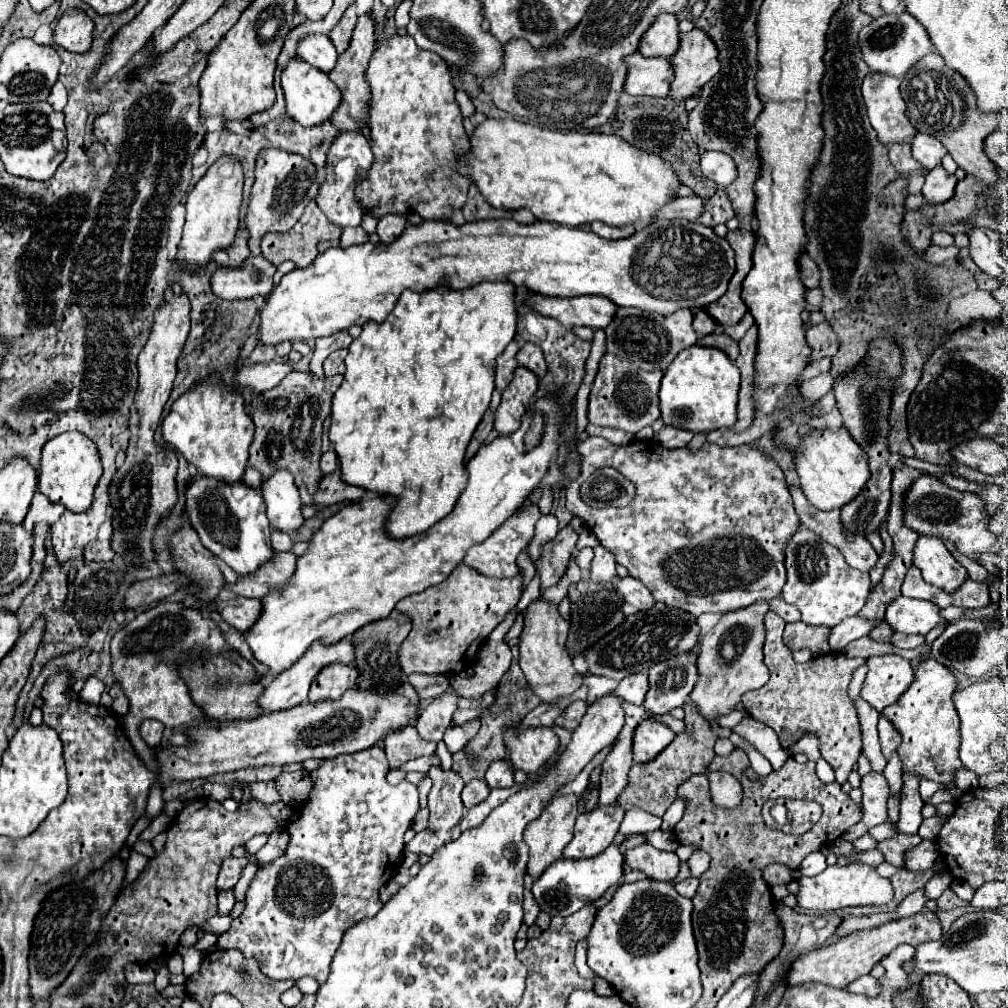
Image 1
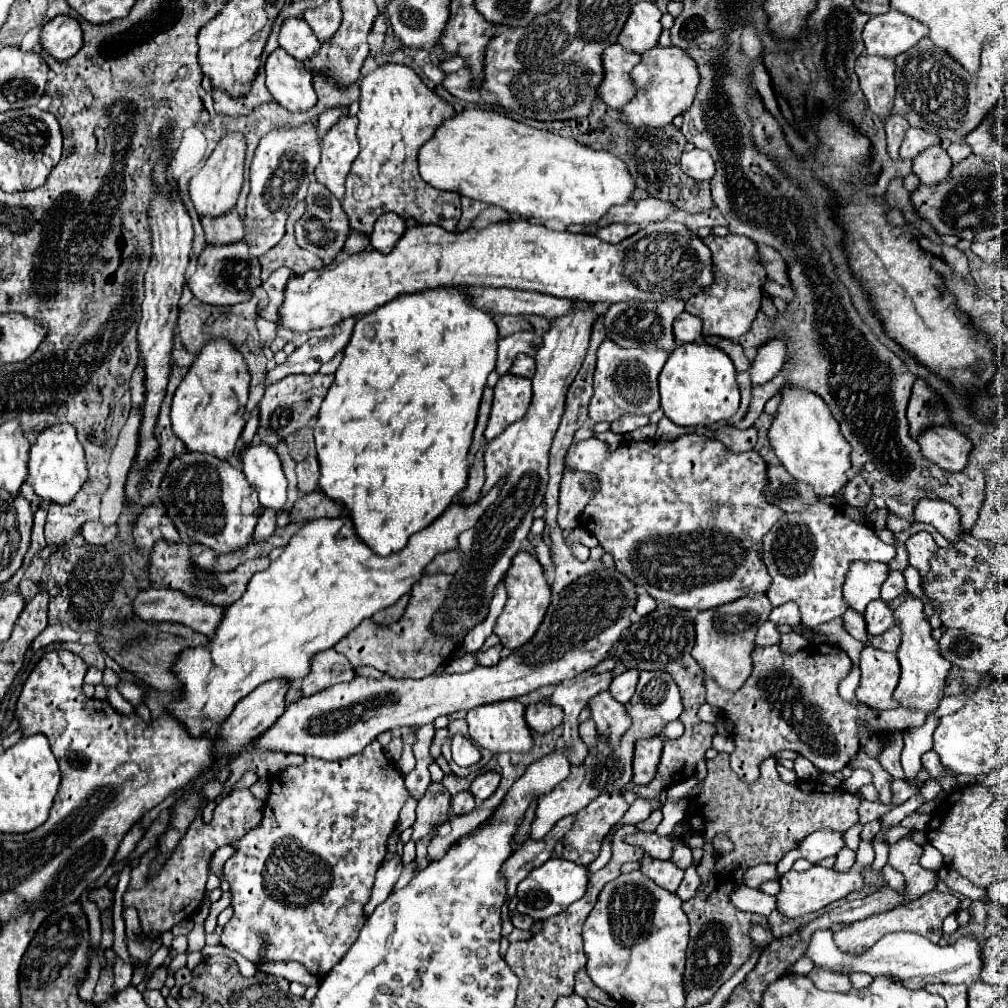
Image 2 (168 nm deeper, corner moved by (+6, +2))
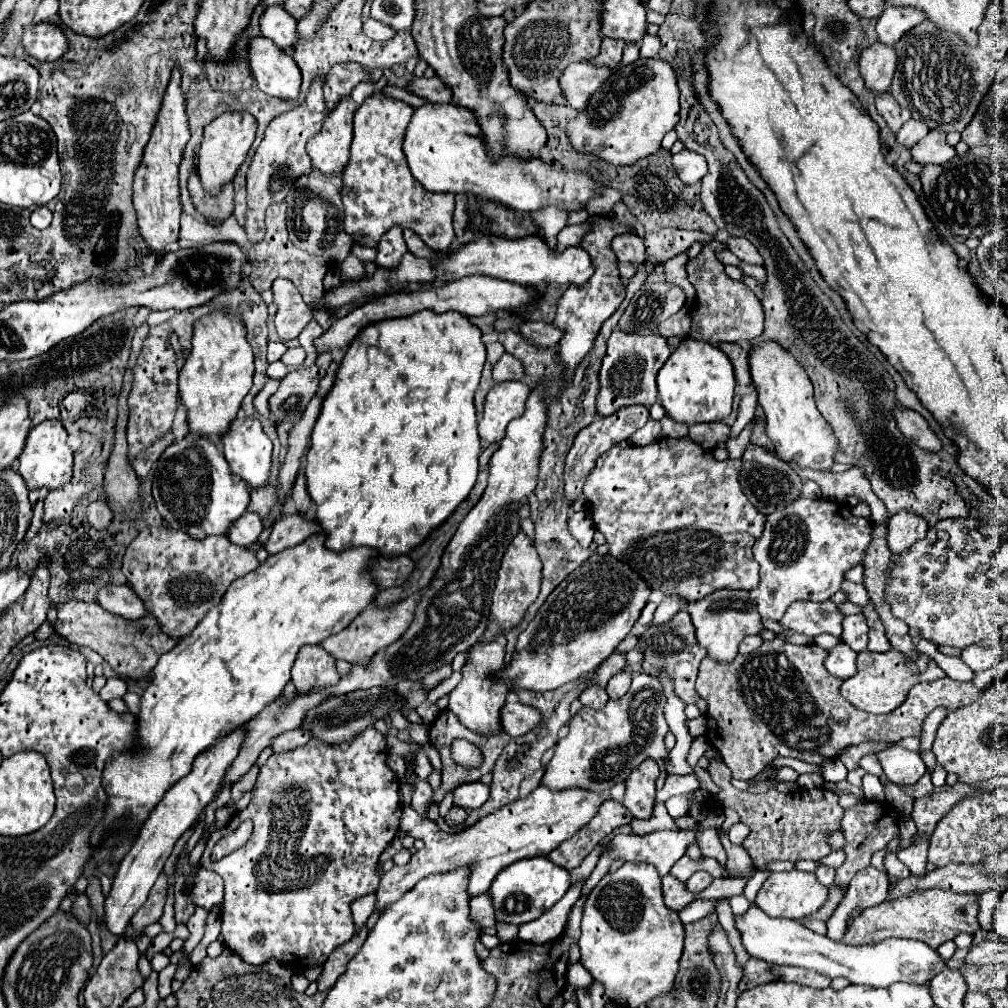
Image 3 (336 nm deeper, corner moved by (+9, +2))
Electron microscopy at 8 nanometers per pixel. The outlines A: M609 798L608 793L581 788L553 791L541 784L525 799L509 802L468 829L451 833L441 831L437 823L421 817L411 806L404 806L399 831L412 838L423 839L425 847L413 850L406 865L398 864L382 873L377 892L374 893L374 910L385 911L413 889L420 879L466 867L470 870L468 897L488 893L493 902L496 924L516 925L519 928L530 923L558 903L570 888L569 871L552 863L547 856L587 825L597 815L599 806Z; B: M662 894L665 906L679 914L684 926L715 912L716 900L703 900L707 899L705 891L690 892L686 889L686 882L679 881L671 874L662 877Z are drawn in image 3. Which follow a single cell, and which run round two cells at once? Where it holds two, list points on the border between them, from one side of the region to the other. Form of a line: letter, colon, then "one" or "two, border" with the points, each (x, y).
A: two, border (546, 857), (539, 855), (515, 860), (492, 879), (486, 891)
B: two, border (702, 900), (694, 900), (678, 913)

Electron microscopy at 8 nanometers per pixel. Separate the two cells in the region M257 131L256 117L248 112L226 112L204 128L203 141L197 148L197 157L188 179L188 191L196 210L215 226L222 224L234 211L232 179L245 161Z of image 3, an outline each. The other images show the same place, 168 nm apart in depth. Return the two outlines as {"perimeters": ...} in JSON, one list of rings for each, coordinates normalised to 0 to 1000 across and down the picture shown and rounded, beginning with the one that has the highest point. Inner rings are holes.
{"perimeters":[[[[224,111],[202,127],[201,140],[195,147],[193,163],[196,177],[204,191],[213,193],[224,182],[230,181],[238,164],[243,160],[255,130],[254,116],[246,111]]],[[[191,163],[187,178],[187,189],[194,208],[213,224],[220,222],[232,209],[232,185],[224,182],[213,193],[204,191],[199,179],[196,177],[194,163]]]]}

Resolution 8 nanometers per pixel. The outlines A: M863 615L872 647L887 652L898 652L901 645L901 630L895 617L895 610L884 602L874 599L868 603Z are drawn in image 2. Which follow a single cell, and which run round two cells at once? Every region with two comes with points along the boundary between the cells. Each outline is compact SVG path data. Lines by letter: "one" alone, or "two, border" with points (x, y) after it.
A: two, border (898, 626), (893, 625), (880, 634), (875, 634), (871, 637)

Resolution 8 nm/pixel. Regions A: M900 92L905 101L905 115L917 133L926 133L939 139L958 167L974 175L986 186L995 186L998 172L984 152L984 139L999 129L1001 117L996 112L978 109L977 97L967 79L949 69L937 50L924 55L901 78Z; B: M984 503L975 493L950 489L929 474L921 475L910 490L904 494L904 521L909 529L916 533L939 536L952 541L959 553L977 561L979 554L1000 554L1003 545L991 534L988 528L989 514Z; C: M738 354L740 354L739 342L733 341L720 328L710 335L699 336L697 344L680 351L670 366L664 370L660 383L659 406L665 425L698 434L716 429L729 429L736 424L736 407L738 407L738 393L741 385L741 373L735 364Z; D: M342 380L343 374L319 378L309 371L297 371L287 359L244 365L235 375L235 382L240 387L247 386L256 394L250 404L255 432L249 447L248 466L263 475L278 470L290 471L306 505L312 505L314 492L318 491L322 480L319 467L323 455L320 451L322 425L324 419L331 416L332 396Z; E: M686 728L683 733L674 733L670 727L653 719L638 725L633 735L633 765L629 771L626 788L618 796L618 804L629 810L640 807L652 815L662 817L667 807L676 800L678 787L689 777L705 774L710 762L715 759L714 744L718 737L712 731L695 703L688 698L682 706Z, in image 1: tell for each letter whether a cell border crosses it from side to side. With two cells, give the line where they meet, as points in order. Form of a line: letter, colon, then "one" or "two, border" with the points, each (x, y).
A: one
B: one
C: two, border (696, 344), (720, 349), (734, 362)
D: two, border (295, 370), (292, 370), (277, 385), (256, 395)
E: two, border (677, 734), (653, 759), (648, 762), (633, 764)

